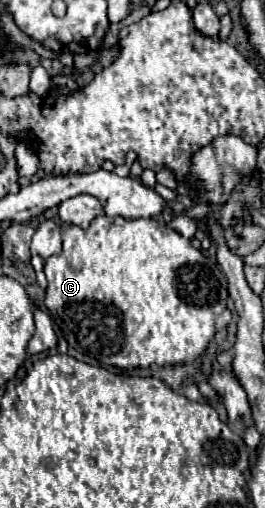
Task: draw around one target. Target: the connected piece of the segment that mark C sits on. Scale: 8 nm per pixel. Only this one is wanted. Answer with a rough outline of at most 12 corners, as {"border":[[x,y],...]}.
{"border":[[160,219],[68,225],[45,306],[100,365],[192,363],[224,277]]}

